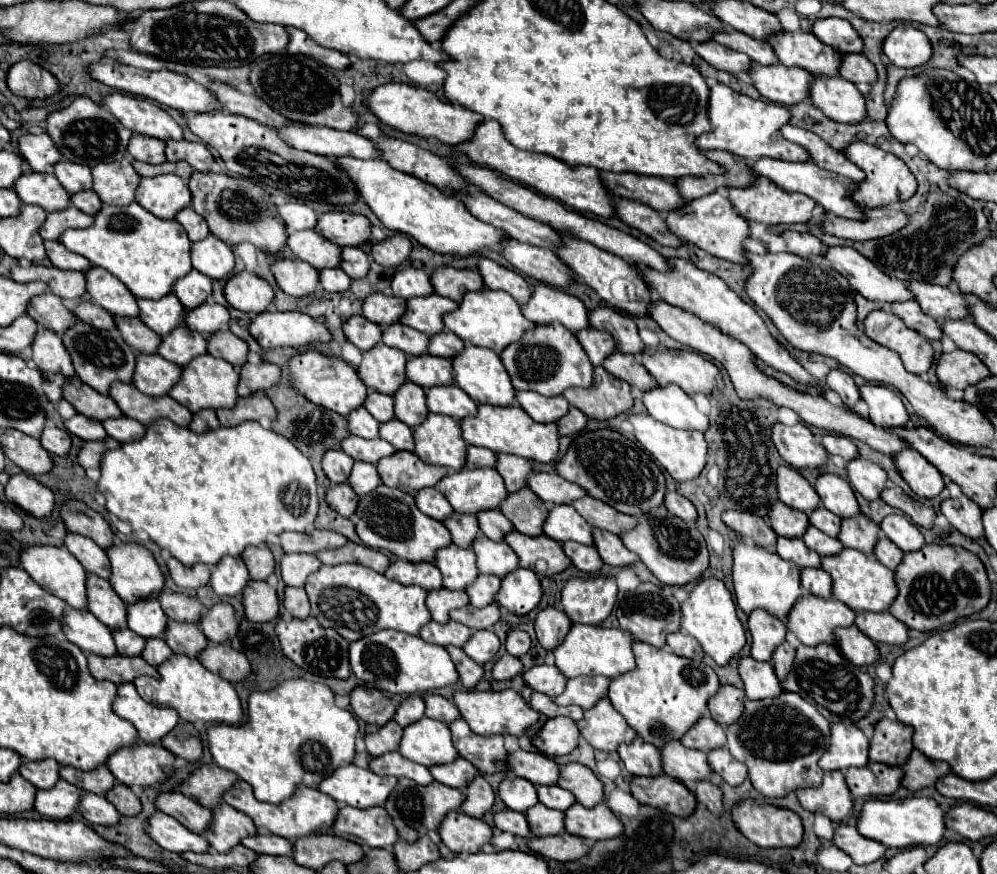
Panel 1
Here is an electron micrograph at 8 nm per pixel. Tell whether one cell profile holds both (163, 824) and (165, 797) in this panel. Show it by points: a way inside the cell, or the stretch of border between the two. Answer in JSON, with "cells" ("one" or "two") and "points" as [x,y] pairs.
{"cells":"two","points":[[157,811],[162,811],[164,814],[172,816],[172,818],[175,818],[180,824],[188,828],[190,832],[203,835]]}

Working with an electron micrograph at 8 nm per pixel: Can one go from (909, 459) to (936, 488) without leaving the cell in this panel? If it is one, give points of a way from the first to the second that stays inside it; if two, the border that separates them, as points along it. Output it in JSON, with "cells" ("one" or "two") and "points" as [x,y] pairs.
{"cells":"one","points":[[917,482]]}

